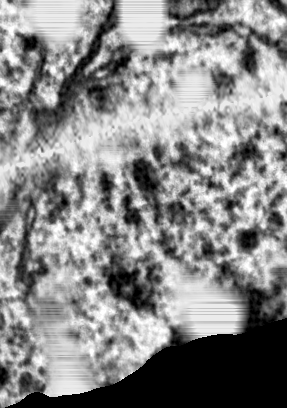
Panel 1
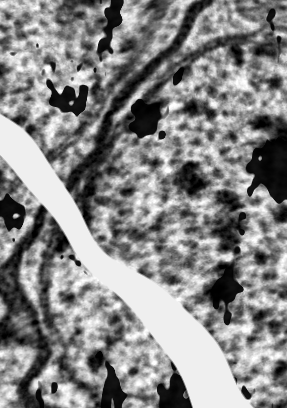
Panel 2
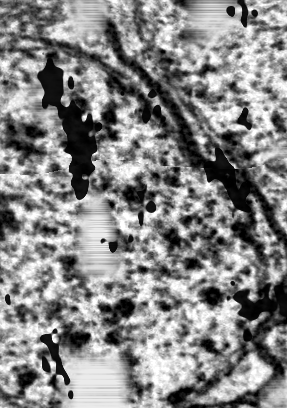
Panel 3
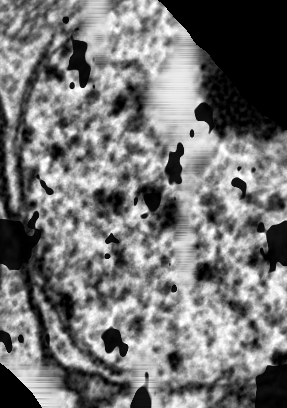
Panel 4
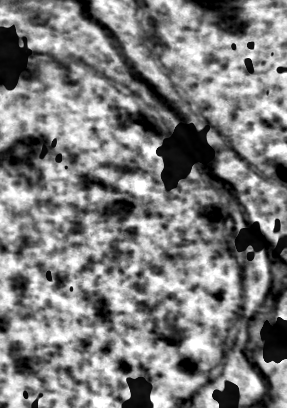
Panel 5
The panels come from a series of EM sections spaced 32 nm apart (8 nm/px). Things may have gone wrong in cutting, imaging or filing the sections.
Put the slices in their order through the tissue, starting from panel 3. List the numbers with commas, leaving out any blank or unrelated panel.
3, 4, 2, 5, 1

